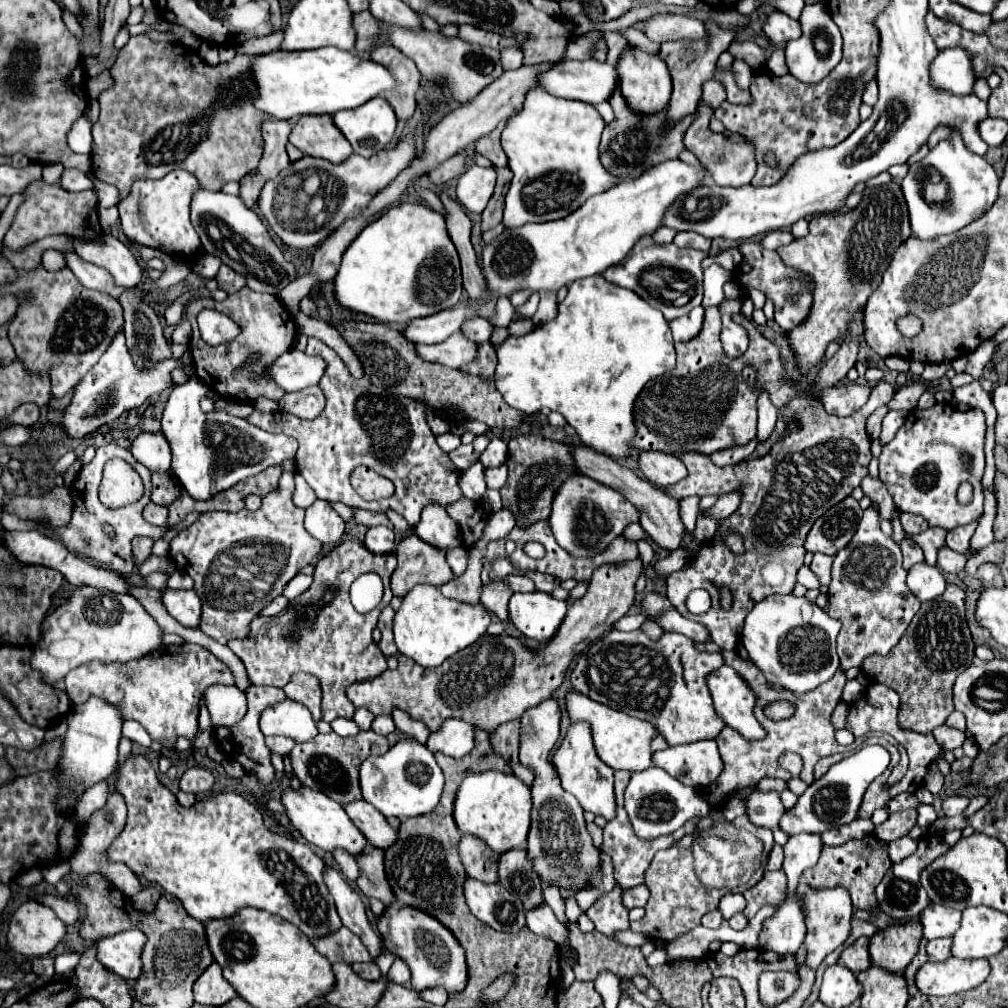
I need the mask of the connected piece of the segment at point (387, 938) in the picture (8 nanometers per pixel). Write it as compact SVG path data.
M393 901L379 917L377 927L389 953L399 955L409 965L411 985L415 991L429 987L445 987L449 993L457 993L465 989L465 949L461 947L461 943L457 943L457 937L443 923L437 923L437 919L425 915L425 911L417 911L415 907L405 907Z

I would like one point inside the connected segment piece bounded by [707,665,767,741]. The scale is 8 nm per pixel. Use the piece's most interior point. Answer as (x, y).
(733, 700)

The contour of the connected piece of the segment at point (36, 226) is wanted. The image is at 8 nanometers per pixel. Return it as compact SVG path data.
M37 179L37 183L29 183L27 191L21 193L23 203L17 209L17 215L3 239L3 243L19 251L21 247L43 239L47 235L69 235L69 237L81 237L81 239L97 239L101 235L99 219L97 219L97 193L95 189L71 193L65 191L61 185L47 185L43 179Z

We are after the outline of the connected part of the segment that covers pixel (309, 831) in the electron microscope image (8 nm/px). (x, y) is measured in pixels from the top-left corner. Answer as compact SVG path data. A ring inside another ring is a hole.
M301 785L299 789L287 787L281 795L281 803L283 803L285 815L289 817L293 827L299 829L301 835L311 845L317 845L323 851L331 851L335 847L341 847L341 849L347 849L351 855L359 855L367 847L365 835L351 823L351 819L347 817L343 805L335 803L325 793L321 793L317 789L311 789L311 787L305 787L305 785Z

